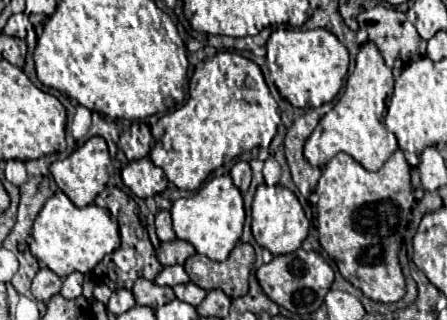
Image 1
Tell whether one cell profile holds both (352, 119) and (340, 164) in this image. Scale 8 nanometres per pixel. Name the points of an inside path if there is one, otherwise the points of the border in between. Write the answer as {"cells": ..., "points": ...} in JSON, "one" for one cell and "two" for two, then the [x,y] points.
{"cells":"two","points":[[321,169],[336,154],[344,152],[344,154],[352,156],[366,170],[377,172],[392,157],[392,154],[395,154],[399,149]]}

